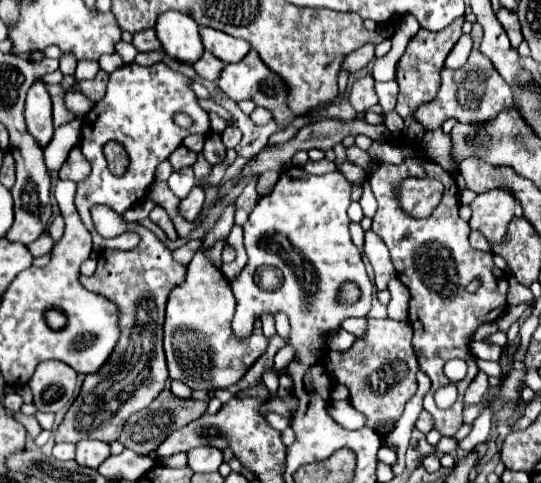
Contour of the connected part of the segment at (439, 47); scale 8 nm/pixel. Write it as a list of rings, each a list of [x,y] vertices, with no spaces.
[[[457,19],[447,29],[439,31],[439,33],[431,33],[431,31],[419,29],[419,33],[407,43],[407,49],[405,49],[405,53],[401,55],[401,59],[397,63],[397,75],[395,75],[395,81],[399,83],[397,113],[405,119],[403,135],[409,135],[409,143],[421,143],[421,139],[425,135],[425,131],[421,129],[421,125],[417,125],[411,119],[411,111],[417,109],[421,103],[431,101],[437,95],[439,85],[441,85],[439,73],[443,69],[445,57],[449,55],[449,51],[453,49],[453,45],[457,43],[457,39],[461,37],[461,25],[463,25],[463,19]]]

